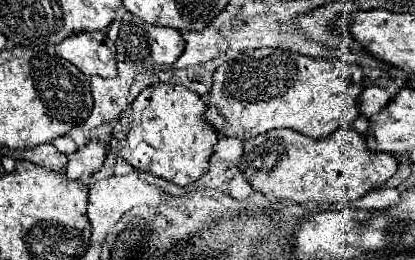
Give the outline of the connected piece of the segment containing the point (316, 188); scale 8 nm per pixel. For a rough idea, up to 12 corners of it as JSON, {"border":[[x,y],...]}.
{"border":[[353,127],[271,129],[239,169],[267,197],[351,203],[397,171]]}

